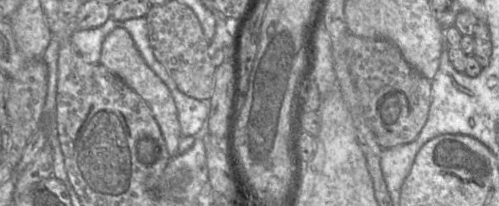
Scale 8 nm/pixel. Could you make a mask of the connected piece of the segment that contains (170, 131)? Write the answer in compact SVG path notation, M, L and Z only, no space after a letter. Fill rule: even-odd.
M117 27L107 35L102 44L99 63L123 80L147 102L160 127L170 156L178 155L181 131L174 99L165 83L148 67L125 29Z

